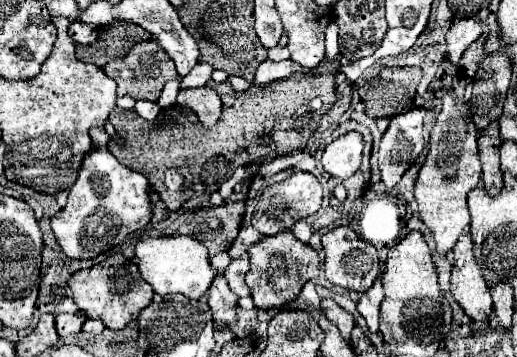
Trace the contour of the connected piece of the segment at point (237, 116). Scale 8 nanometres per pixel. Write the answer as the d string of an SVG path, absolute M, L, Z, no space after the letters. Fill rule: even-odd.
M340 58L324 60L314 70L316 74L292 74L290 78L274 80L266 86L252 84L246 92L236 92L230 82L216 84L210 80L208 86L222 96L222 118L216 128L204 128L190 108L178 104L160 110L154 122L140 118L134 110L124 112L122 108L114 108L110 122L114 124L116 136L124 142L118 144L110 140L108 150L120 164L142 172L162 198L172 198L172 210L178 210L184 204L186 192L190 196L212 194L238 166L262 162L272 152L288 154L304 146L318 128L320 118L336 102L334 78L338 66ZM264 124L272 124L272 128L264 132ZM264 138L268 144L264 144ZM178 182L182 188L178 188Z

